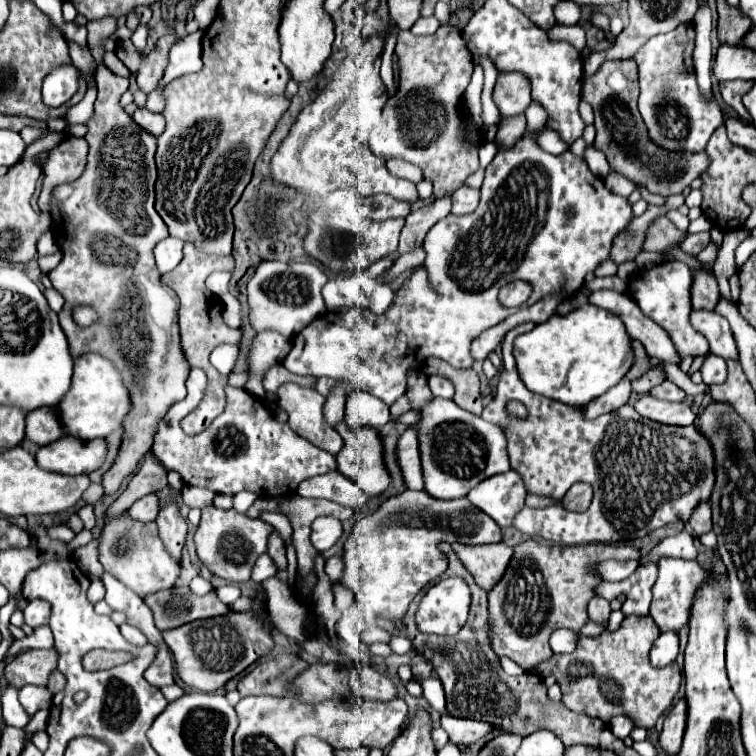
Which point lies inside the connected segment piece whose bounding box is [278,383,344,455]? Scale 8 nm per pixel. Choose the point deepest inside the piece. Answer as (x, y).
(305, 407)

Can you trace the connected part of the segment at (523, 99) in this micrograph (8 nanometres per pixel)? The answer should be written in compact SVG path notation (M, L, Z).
M498 73L494 87L494 103L498 105L502 117L524 113L532 97L528 93L528 81L520 73Z

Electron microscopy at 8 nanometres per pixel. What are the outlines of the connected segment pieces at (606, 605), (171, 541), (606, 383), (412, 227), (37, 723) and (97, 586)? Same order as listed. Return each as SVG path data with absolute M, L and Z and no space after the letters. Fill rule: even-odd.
M596 595L588 603L587 612L592 621L604 623L608 621L611 613L610 601Z
M170 497L170 501L166 505L162 505L158 517L156 517L156 523L158 523L158 529L160 529L160 537L166 545L166 549L176 557L180 559L180 551L182 551L182 545L186 541L186 521L184 517L180 515L180 507L178 503Z
M586 303L566 315L554 313L548 321L536 325L530 333L514 341L514 357L524 385L548 399L568 405L586 405L592 399L618 385L634 365L632 337L618 317Z
M450 197L436 199L434 203L412 211L406 217L406 225L404 225L402 233L400 233L398 255L410 253L410 251L422 247L422 241L430 231L430 227L436 225L436 221L444 219L446 215L450 215Z
M49 710L38 711L30 720L24 730L28 733L37 732L40 728L46 728L48 724L50 712Z
M97 579L92 580L90 587L87 591L88 600L91 603L95 604L98 601L102 600L104 596L105 596L105 587L102 581Z

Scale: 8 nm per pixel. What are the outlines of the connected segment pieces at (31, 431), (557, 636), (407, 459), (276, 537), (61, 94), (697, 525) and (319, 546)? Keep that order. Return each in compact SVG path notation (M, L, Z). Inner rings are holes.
M36 409L26 415L26 437L36 445L48 445L64 437L64 427L54 409Z
M554 629L550 635L550 647L554 653L572 653L578 645L580 633L572 629Z
M408 427L398 439L398 461L404 473L408 489L424 489L424 479L420 473L420 445L416 437L416 427Z
M274 529L270 539L268 539L268 553L276 561L278 569L284 571L286 569L286 547L284 547L284 541L282 541L278 529Z
M70 63L52 69L48 73L48 77L44 79L44 85L42 85L44 87L42 89L44 91L42 93L44 103L52 105L52 107L66 103L78 91L78 79L80 79L78 69Z
M708 503L698 505L698 509L692 513L692 517L690 517L688 523L690 523L690 527L692 527L692 531L694 531L696 537L700 537L700 535L704 535L706 531L710 531L710 529L712 529L710 505L708 505Z
M318 517L312 523L312 535L310 541L316 547L316 551L326 551L336 545L336 541L342 537L342 523L336 517Z

